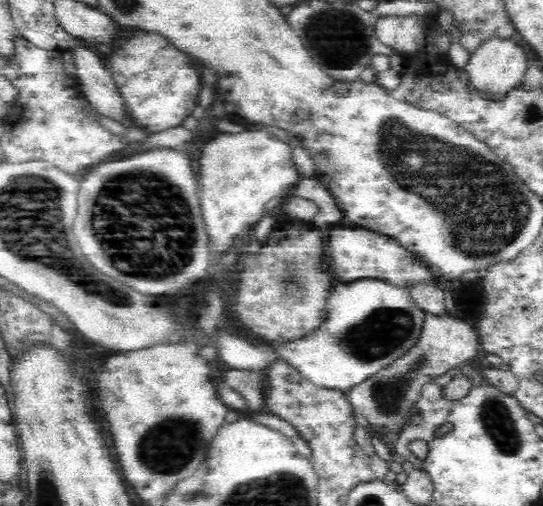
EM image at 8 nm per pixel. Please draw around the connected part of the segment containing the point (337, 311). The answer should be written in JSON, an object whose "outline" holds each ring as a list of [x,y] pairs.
{"outline":[[[379,280],[354,281],[350,284],[341,282],[329,298],[328,309],[328,318],[320,328],[314,330],[302,341],[296,341],[294,344],[278,349],[277,354],[319,387],[342,389],[343,391],[364,382],[366,378],[386,368],[402,354],[406,354],[419,340],[426,318],[426,313],[418,308],[418,303],[408,289]]]}

